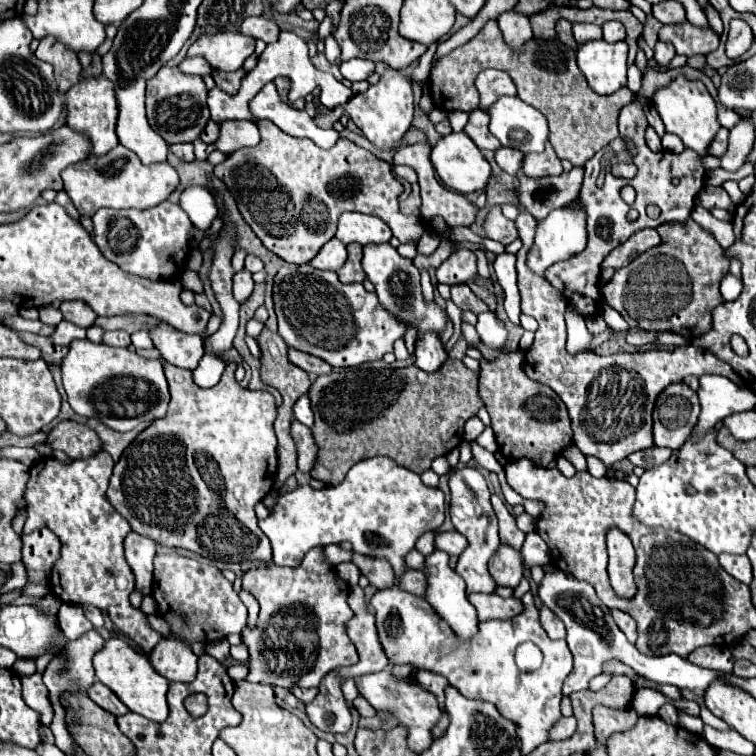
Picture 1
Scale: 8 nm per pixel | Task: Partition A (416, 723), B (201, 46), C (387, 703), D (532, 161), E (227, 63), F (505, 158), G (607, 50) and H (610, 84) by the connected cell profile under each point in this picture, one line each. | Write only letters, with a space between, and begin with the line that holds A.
A C
B E
D
F
G H

